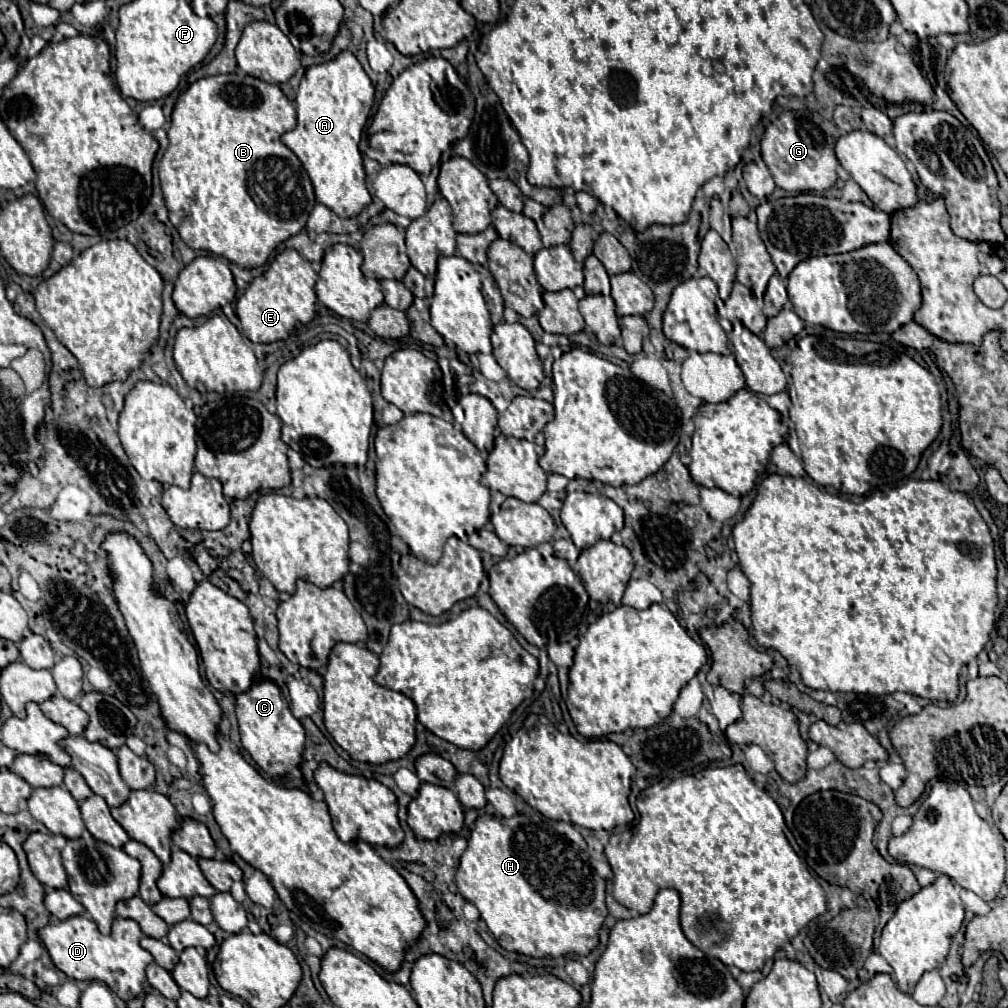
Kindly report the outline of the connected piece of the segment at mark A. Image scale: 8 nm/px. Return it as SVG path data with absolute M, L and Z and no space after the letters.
M341 52L331 62L307 68L307 72L299 84L297 98L295 98L297 116L299 116L297 126L291 132L285 132L281 136L283 144L297 154L303 168L307 170L309 178L313 182L313 188L315 188L317 202L325 204L339 218L353 218L353 216L361 214L361 210L365 210L371 204L371 194L369 194L367 182L365 182L363 158L359 152L359 140L361 140L361 132L367 124L373 102L375 102L373 84L369 80L369 76L365 74L363 66L351 52Z

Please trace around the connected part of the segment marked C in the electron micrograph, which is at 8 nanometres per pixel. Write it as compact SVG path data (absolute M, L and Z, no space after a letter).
M257 680L249 692L237 696L237 720L241 732L241 744L251 758L271 778L283 778L291 770L299 768L305 750L305 730L301 722L291 714L291 708L281 690L269 680Z

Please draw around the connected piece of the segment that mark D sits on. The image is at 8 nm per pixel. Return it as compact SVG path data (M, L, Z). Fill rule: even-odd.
M69 916L63 922L47 924L39 930L39 940L45 944L53 964L73 980L99 980L107 984L121 1000L133 1000L143 992L145 968L153 956L139 946L143 938L137 922L129 918L115 918L109 936L97 930L97 924L87 916Z

